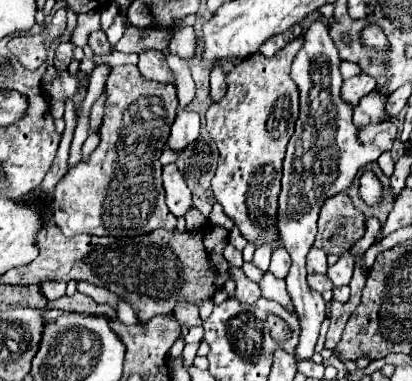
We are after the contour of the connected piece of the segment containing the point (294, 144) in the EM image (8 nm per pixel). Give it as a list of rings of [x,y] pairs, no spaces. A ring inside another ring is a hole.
[[[312,22],[304,34],[304,46],[294,58],[292,80],[300,90],[300,116],[296,130],[288,142],[288,152],[284,158],[282,192],[278,208],[278,230],[292,258],[292,268],[286,278],[286,288],[292,298],[294,310],[300,320],[300,342],[296,346],[296,358],[312,358],[318,340],[320,324],[326,318],[326,302],[320,292],[312,292],[306,284],[306,254],[314,244],[316,220],[320,206],[334,194],[344,192],[360,168],[376,162],[376,158],[392,150],[396,140],[396,126],[386,120],[376,124],[376,128],[358,128],[352,122],[352,108],[340,96],[342,76],[340,76],[340,56],[328,34],[328,26],[322,22]]]

